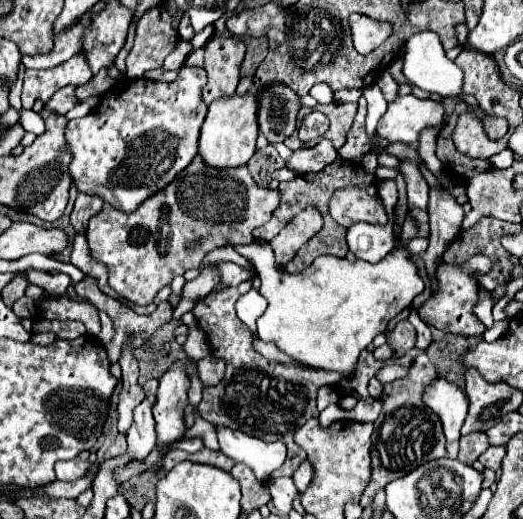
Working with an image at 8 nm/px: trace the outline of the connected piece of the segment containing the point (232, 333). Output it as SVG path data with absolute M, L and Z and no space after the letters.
M250 281L238 285L238 287L230 287L224 289L220 293L212 293L204 299L200 299L194 307L194 317L198 321L198 325L202 327L202 331L208 337L210 343L210 351L214 351L214 355L218 359L226 361L226 373L224 379L216 385L216 387L208 387L204 389L204 397L202 403L198 405L198 415L214 425L224 425L230 429L240 429L252 437L258 437L262 441L282 441L288 449L288 459L286 463L274 471L274 475L270 475L270 479L276 477L292 477L292 473L298 469L298 465L306 459L306 453L294 443L294 431L298 427L302 427L308 419L318 417L318 409L316 409L316 391L324 385L339 388L342 391L349 392L354 389L354 397L358 399L366 399L368 397L368 381L376 375L378 367L382 367L382 361L374 359L372 351L362 351L360 359L356 366L355 374L350 377L338 375L336 371L322 371L316 367L300 367L294 363L272 363L266 357L258 355L252 349L252 337L250 337L250 329L236 317L236 309L234 303L240 295L244 295L250 289Z

